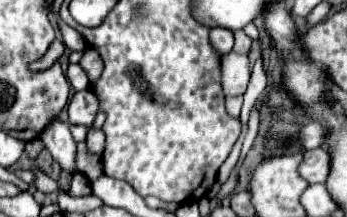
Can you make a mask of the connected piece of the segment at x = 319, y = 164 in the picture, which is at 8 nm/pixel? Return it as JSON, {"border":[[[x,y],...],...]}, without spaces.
{"border":[[[313,148],[303,154],[303,160],[297,168],[299,176],[309,184],[325,182],[329,176],[329,154],[325,148]]]}

